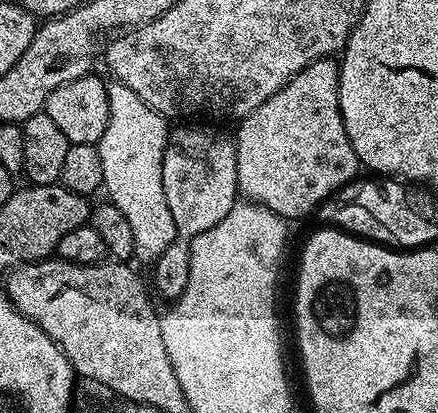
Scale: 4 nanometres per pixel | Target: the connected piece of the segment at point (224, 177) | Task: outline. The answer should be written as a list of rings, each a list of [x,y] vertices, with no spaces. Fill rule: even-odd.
[[[204,124],[205,126],[181,126],[177,129],[175,127],[168,133],[167,146],[165,150],[165,158],[162,159],[162,181],[165,185],[165,197],[167,197],[167,203],[169,205],[169,212],[173,215],[173,222],[175,222],[175,228],[178,234],[185,235],[187,237],[195,237],[197,234],[204,233],[205,230],[212,229],[218,222],[221,222],[225,218],[226,214],[229,214],[232,207],[239,198],[237,180],[237,164],[236,164],[236,148],[234,139],[227,133],[227,135],[221,132],[220,127]]]

